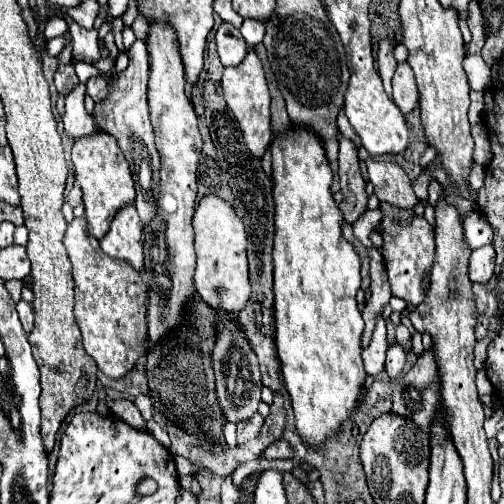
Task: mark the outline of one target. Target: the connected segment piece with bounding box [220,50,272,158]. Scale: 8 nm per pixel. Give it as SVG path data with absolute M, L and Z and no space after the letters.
M248 52L248 56L244 58L244 62L236 68L226 68L224 76L222 76L222 90L224 90L224 100L226 106L230 108L230 112L234 114L238 128L242 130L244 142L248 146L248 150L252 152L252 156L262 158L270 140L272 140L272 130L270 130L270 94L268 94L268 86L266 86L266 76L262 70L262 64L256 56L256 52Z

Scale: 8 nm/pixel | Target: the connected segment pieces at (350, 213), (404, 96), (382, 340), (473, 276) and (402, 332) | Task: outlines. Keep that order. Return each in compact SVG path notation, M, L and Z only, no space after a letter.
M340 136L340 156L338 156L338 176L340 176L340 190L344 194L344 200L340 202L340 210L344 214L344 222L350 226L366 212L368 208L368 194L366 194L366 182L362 180L360 166L358 166L358 152L354 144Z
M408 62L398 64L396 74L392 78L392 84L394 84L392 102L396 102L396 106L400 108L400 112L404 116L410 114L418 104L418 90L416 90L416 82L412 78L412 70L410 70Z
M378 314L376 326L374 326L374 332L372 332L372 342L362 352L366 374L368 376L380 374L384 370L384 358L386 358L386 324L384 324L384 318Z
M482 246L470 254L468 262L468 278L472 282L488 282L494 274L494 246Z
M398 324L398 326L396 326L396 340L406 348L406 352L410 352L410 350L412 350L412 344L410 344L412 334L408 332L408 328L406 328L404 324Z

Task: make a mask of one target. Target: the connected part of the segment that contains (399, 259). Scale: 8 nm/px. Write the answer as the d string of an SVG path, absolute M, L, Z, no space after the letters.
M380 204L380 208L384 212L382 256L386 260L386 272L390 278L392 294L406 300L412 306L418 306L426 296L426 292L422 290L422 276L430 274L430 270L432 270L432 258L434 258L432 226L422 216L414 216L412 210L408 210L408 212L406 210L392 210L392 206L384 206L384 204Z

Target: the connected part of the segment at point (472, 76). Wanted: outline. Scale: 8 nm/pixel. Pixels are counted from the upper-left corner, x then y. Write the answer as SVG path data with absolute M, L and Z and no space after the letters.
M466 54L466 58L464 58L464 70L468 74L470 90L486 90L492 84L490 68L492 66L486 64L480 54Z

